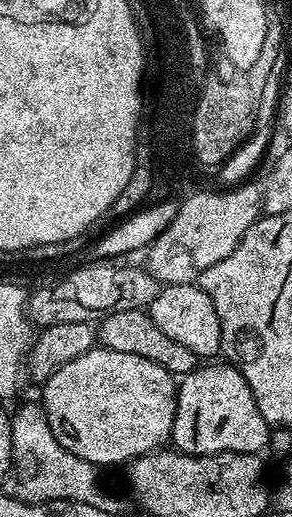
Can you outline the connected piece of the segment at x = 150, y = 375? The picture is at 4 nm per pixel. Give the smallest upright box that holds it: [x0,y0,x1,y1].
[39,346,178,466]

